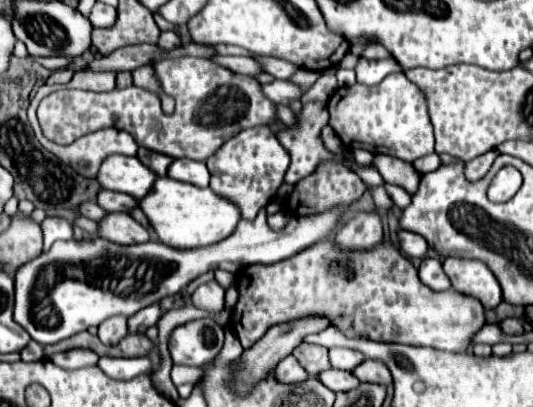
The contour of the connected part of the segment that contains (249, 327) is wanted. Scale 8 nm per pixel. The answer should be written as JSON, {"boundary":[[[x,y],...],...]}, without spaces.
{"boundary":[[[331,239],[319,241],[309,249],[273,265],[247,265],[237,273],[235,279],[239,287],[239,303],[231,313],[231,325],[245,349],[259,341],[271,325],[313,315],[329,317],[329,323],[337,325],[347,337],[369,337],[373,341],[433,347],[453,353],[469,349],[469,339],[485,325],[485,311],[477,299],[455,289],[429,289],[417,277],[417,269],[413,267],[413,263],[405,255],[401,255],[401,251],[389,241],[381,241],[381,245],[375,245],[365,253],[341,253],[341,249],[337,249]]]}

